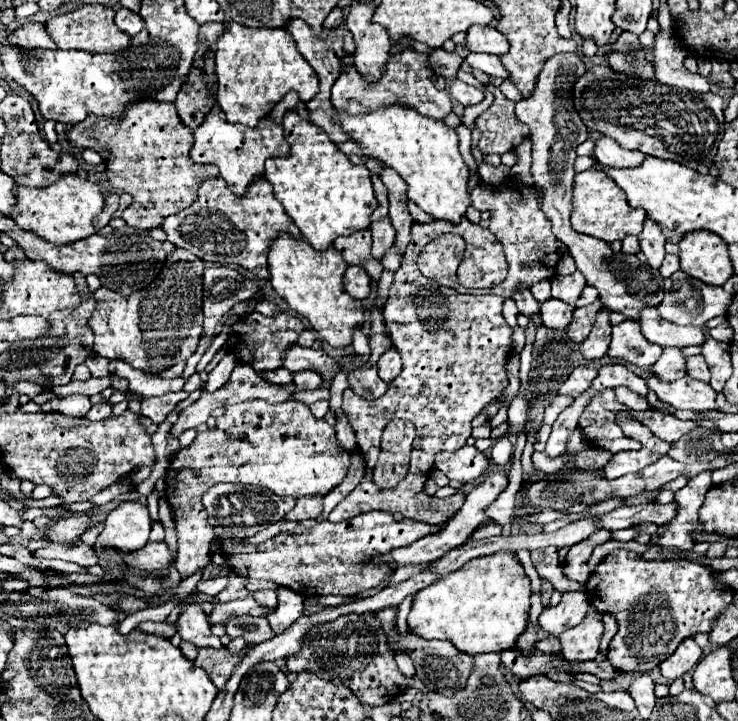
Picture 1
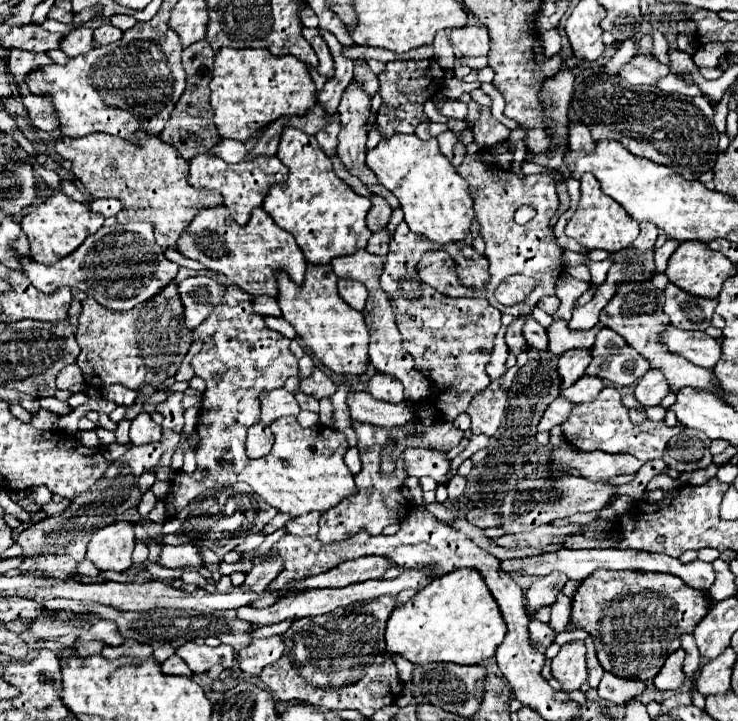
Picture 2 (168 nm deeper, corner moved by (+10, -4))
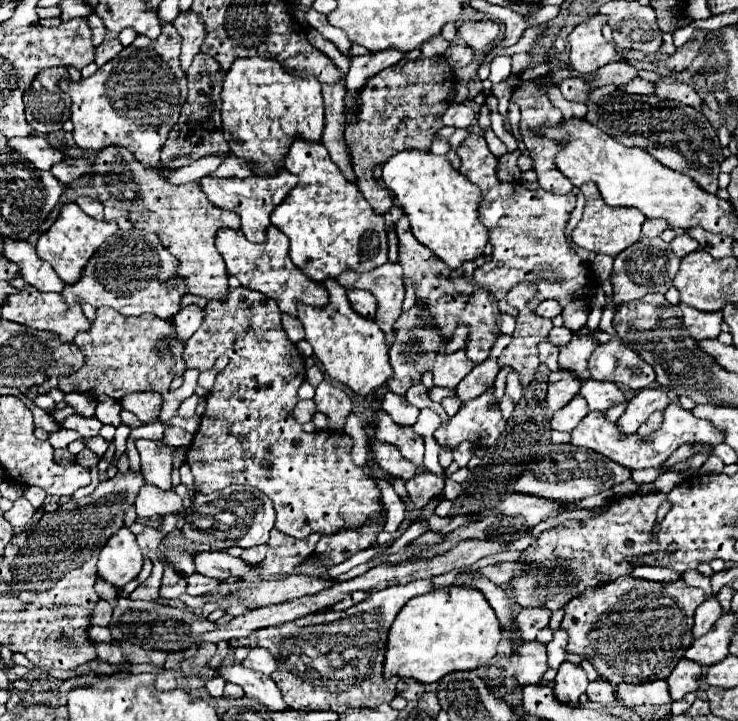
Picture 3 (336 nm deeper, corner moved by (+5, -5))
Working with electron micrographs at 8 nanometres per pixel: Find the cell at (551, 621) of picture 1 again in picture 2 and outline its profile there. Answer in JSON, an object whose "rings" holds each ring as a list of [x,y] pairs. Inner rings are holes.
{"rings":[[[530,619],[530,641],[540,653],[544,653],[546,647],[554,643],[554,639],[556,639],[556,631],[548,623]]]}

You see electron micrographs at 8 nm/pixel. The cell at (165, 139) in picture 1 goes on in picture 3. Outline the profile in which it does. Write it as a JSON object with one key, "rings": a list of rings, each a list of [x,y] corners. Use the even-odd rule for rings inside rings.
{"rings":[[[107,148],[95,156],[93,162],[93,186],[99,192],[103,206],[113,206],[129,212],[129,222],[145,232],[159,234],[161,244],[177,258],[177,278],[185,280],[189,294],[207,300],[225,300],[229,294],[227,268],[221,254],[215,248],[215,236],[221,228],[241,228],[241,220],[231,210],[219,210],[199,190],[199,184],[173,186],[163,178],[161,168],[149,168],[123,150]]]}

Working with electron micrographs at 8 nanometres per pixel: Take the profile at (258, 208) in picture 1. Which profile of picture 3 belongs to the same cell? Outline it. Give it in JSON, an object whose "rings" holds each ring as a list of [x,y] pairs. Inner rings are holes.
{"rings":[[[269,226],[267,242],[263,242],[263,244],[249,242],[237,230],[219,230],[217,250],[223,256],[229,274],[235,276],[241,282],[241,286],[263,292],[265,296],[273,298],[279,304],[281,312],[289,314],[291,318],[297,318],[299,302],[309,304],[309,306],[319,306],[319,308],[329,304],[329,292],[325,290],[325,286],[315,286],[315,282],[311,282],[301,270],[295,270],[295,264],[291,262],[291,258],[287,254],[287,250],[289,250],[287,236],[281,230],[277,230],[275,226]]]}

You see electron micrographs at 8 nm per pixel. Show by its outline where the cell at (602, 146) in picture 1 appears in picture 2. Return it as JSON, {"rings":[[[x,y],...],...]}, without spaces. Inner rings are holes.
{"rings":[[[570,123],[570,141],[568,149],[572,151],[582,151],[582,153],[592,153],[596,149],[596,141],[592,139],[590,131],[582,123]]]}

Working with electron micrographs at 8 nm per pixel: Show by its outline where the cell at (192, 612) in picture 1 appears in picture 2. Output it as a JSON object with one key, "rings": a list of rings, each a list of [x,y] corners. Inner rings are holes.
{"rings":[[[188,641],[182,647],[178,647],[176,655],[180,655],[194,673],[204,673],[214,663],[222,663],[226,669],[230,669],[234,657],[230,645],[220,645],[218,649],[214,649],[208,645],[196,645],[194,641]]]}

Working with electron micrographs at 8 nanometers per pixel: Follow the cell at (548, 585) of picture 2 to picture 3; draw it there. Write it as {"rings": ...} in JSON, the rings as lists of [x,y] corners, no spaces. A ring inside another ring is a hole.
{"rings":[[[521,610],[515,616],[513,626],[519,630],[521,642],[529,642],[535,638],[539,630],[543,630],[549,624],[549,618],[551,618],[551,612],[547,610]]]}

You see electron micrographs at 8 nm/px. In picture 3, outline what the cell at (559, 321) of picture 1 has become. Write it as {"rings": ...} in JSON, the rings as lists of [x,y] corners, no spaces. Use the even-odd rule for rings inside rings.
{"rings":[[[573,336],[573,340],[565,348],[561,348],[559,366],[567,372],[573,372],[575,378],[579,378],[581,382],[591,380],[587,360],[593,354],[595,346],[597,346],[595,338],[577,338],[577,336]]]}

